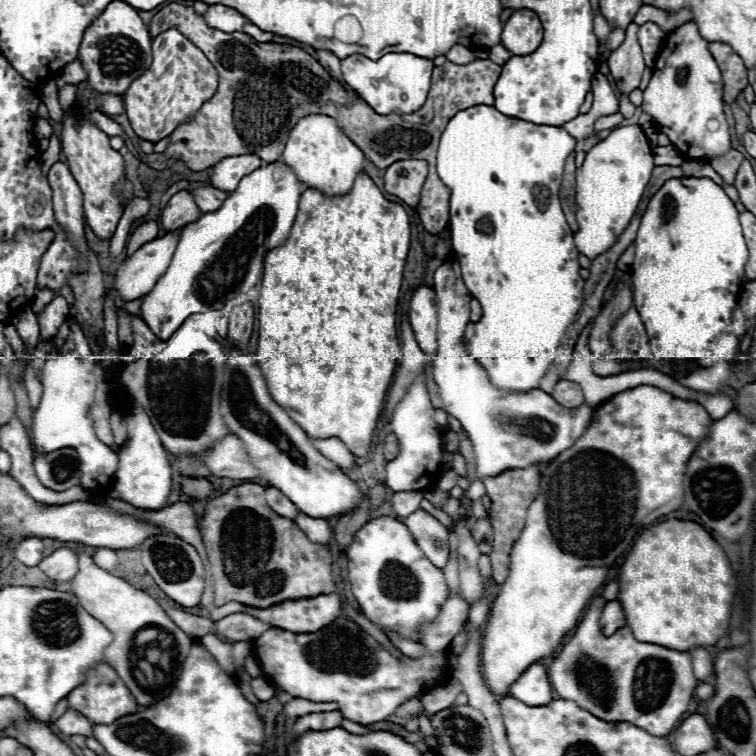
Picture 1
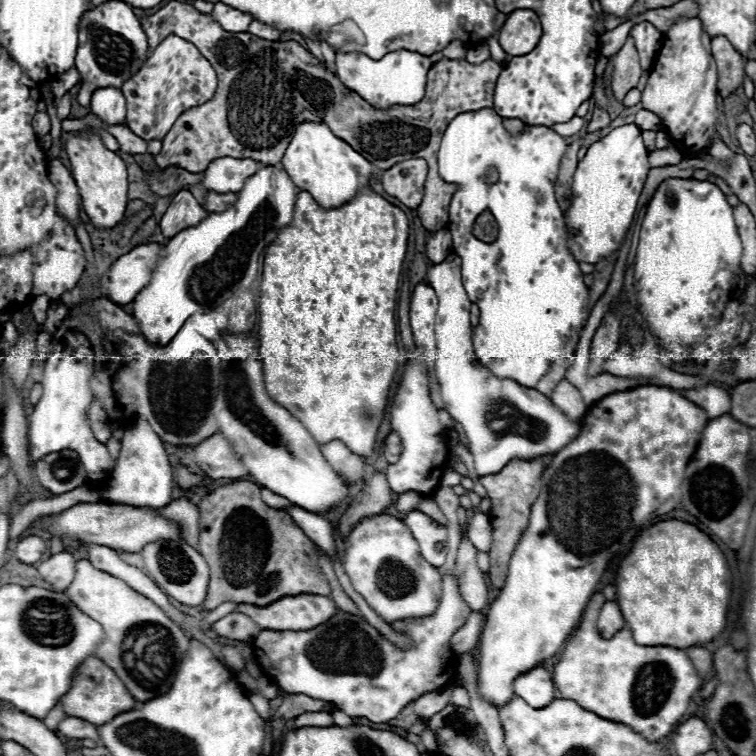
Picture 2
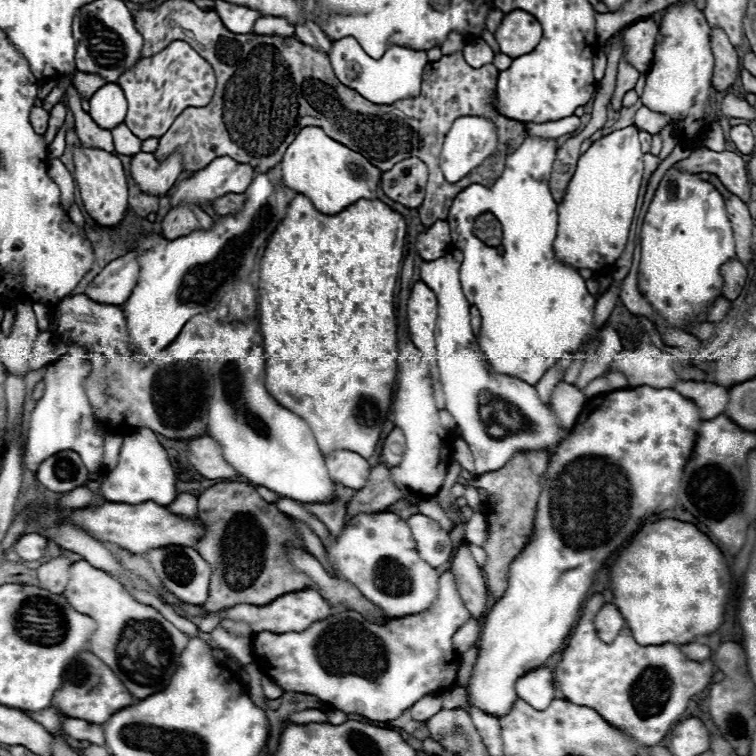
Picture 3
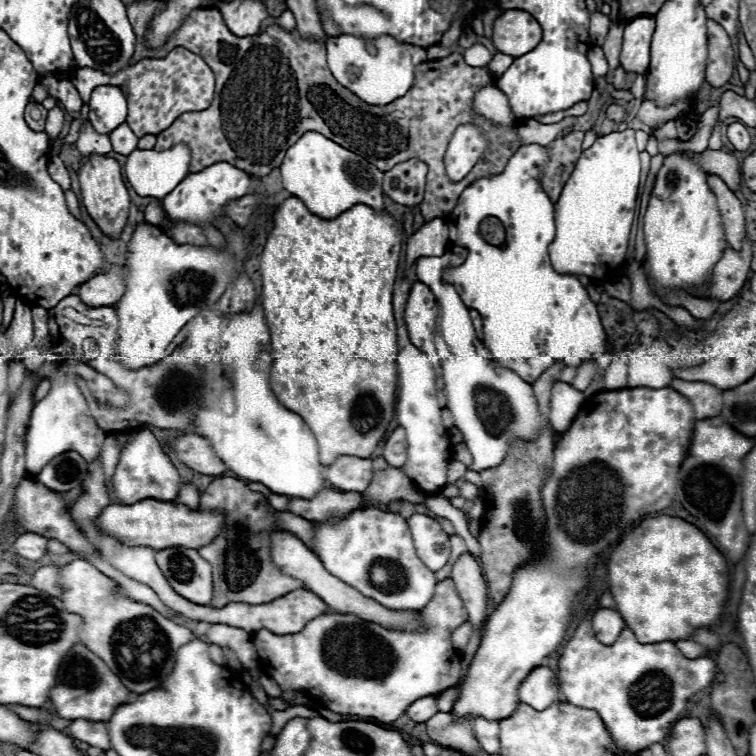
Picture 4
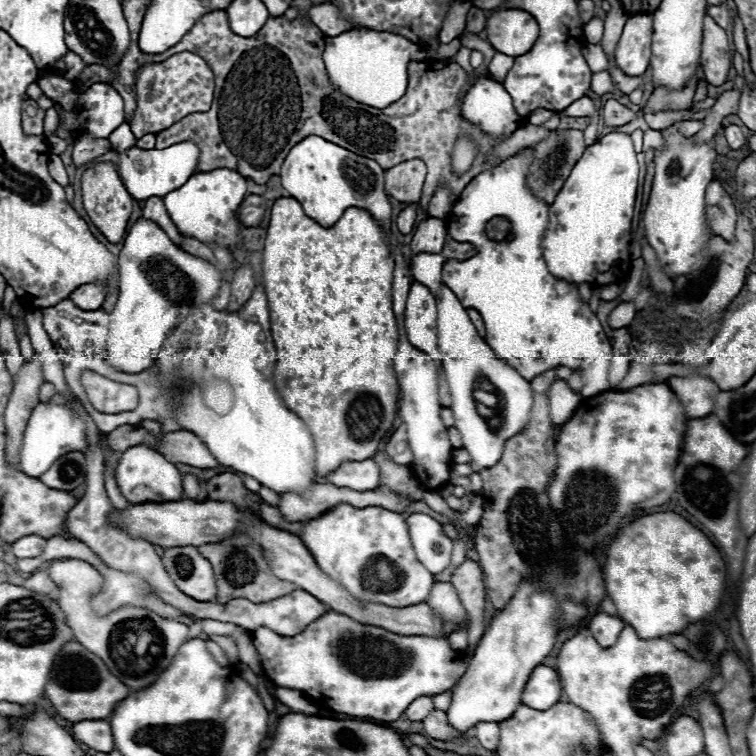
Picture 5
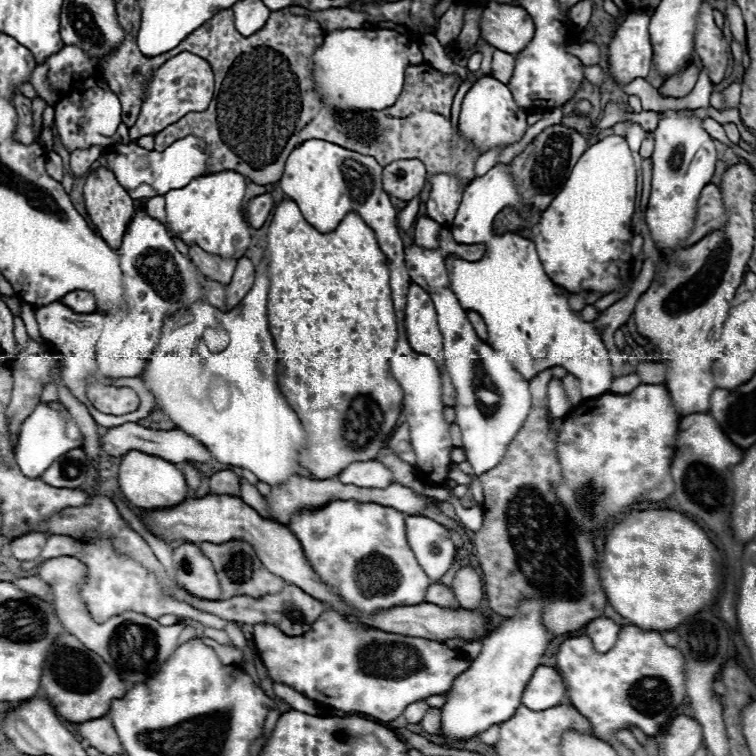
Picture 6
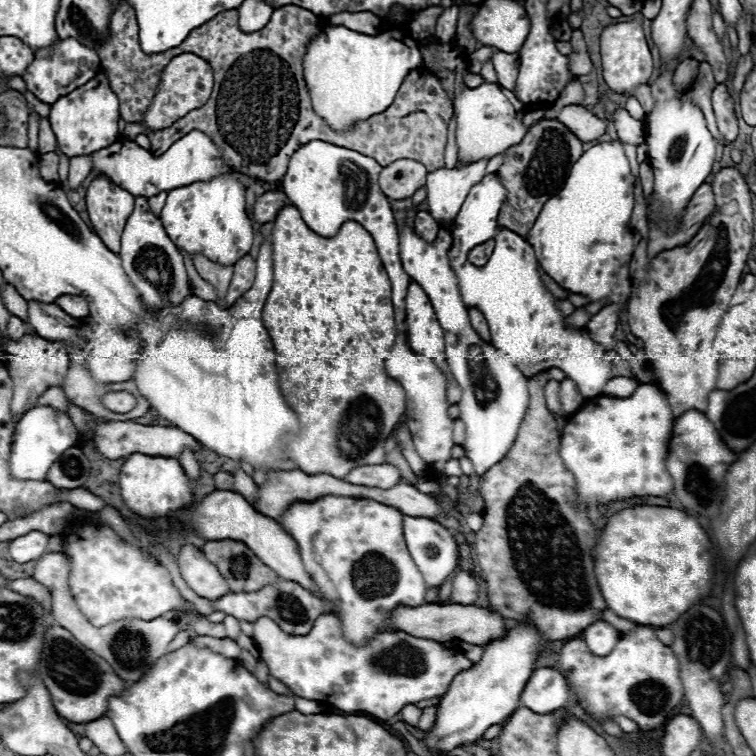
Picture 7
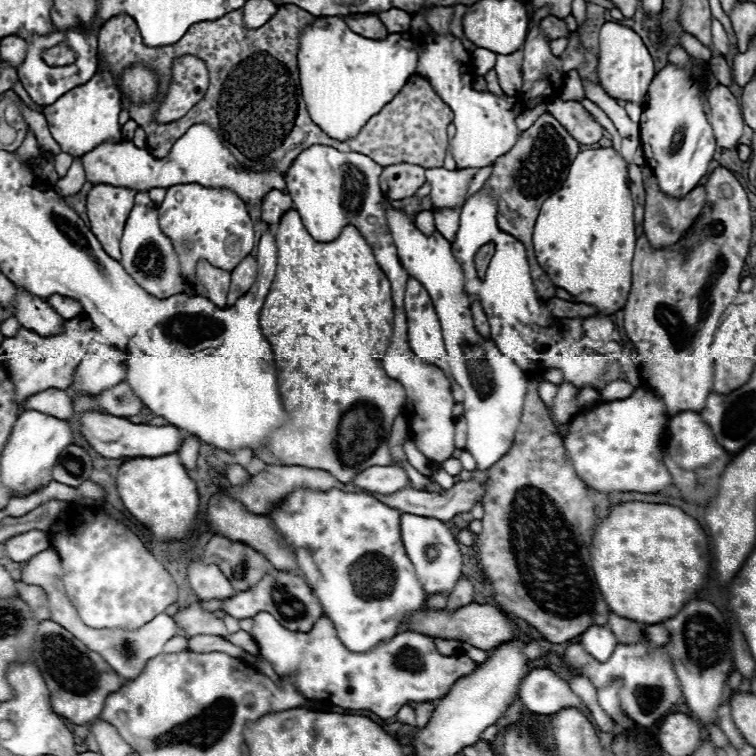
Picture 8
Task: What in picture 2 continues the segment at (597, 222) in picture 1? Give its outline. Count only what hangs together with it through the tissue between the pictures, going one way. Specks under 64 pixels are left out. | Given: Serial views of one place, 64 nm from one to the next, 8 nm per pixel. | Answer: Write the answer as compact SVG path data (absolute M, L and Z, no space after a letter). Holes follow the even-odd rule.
M636 124L614 128L608 136L588 148L586 156L578 162L572 182L572 202L566 212L566 228L570 232L568 248L578 262L596 264L622 244L648 170L648 150L642 142L642 130Z

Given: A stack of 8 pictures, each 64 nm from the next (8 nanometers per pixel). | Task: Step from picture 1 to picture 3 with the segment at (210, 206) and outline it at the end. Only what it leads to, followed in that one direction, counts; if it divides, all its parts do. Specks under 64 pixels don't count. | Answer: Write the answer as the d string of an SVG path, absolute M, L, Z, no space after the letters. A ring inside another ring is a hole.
M226 194L226 196L216 198L216 200L212 202L212 210L214 210L216 214L220 214L220 216L224 216L224 214L234 214L236 210L240 210L242 202L244 202L244 194Z

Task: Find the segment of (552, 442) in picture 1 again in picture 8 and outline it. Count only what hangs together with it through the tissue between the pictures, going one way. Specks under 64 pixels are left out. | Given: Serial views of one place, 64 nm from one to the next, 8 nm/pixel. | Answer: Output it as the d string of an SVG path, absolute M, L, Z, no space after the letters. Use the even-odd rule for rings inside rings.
M386 204L386 210L402 266L410 276L422 282L422 286L434 300L434 308L442 324L448 360L452 366L452 376L464 390L462 416L468 422L468 442L464 450L474 456L476 470L488 470L512 448L524 408L528 376L510 358L502 356L492 340L486 340L476 332L470 302L466 294L462 294L464 274L456 258L452 256L452 242L446 240L440 232L424 236L404 212L394 210L390 204Z

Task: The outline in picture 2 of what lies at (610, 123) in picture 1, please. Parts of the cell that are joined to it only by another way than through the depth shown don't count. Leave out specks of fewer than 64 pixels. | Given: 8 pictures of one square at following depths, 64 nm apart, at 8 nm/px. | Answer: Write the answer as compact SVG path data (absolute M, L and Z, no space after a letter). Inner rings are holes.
M594 110L594 116L592 116L592 120L588 122L588 132L592 132L592 130L600 130L600 128L606 128L608 124L610 124L612 120L610 120L610 116L608 116L608 112L604 112L604 110Z

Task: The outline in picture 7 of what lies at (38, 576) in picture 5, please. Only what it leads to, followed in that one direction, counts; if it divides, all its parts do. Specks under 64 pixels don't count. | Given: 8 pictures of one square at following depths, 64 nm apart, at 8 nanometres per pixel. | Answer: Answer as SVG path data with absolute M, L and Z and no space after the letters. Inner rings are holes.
M18 578L10 582L10 588L16 590L18 594L24 594L28 598L36 598L44 606L44 610L50 610L50 592L46 586L36 582L34 578Z

